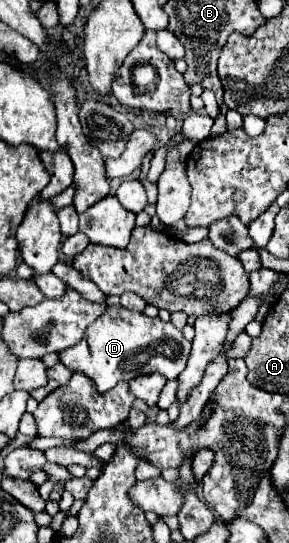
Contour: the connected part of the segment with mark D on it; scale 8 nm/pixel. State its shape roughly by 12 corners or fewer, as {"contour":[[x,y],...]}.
{"contour":[[109,305],[59,353],[105,393],[177,379],[191,343],[173,323]]}

